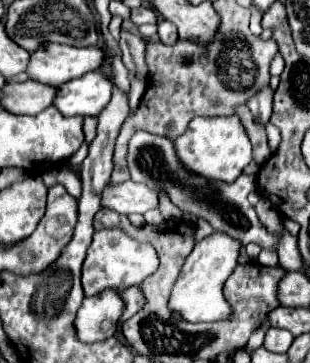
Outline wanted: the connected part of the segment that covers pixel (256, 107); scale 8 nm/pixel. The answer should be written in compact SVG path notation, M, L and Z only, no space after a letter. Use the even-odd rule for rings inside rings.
M263 86L257 94L253 94L249 100L247 100L247 106L249 110L253 112L253 118L261 124L269 122L269 116L271 116L271 102L273 102L273 88L271 86Z

